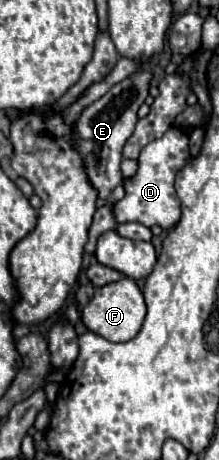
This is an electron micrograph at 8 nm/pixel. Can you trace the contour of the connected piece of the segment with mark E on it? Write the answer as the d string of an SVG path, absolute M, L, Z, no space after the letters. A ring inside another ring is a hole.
M137 71L123 79L121 83L113 85L101 99L91 103L81 117L77 119L77 133L79 133L79 151L87 159L85 169L89 175L89 181L95 185L97 193L101 199L107 199L111 191L121 185L123 177L119 171L121 165L121 151L127 139L131 137L135 123L137 123L137 111L149 97L149 87L151 87L153 73L151 71Z

